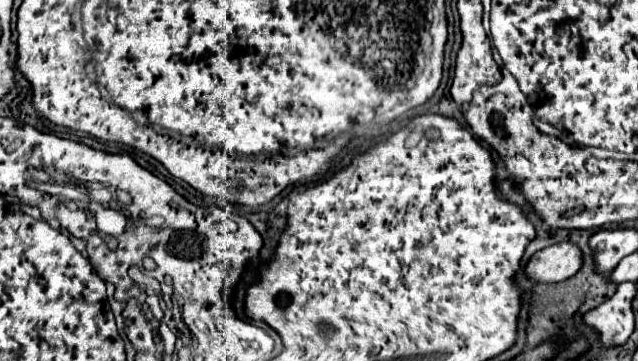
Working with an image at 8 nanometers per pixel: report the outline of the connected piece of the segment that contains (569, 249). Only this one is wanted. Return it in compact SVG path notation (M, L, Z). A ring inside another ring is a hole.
M558 243L534 253L524 271L534 283L558 283L572 277L582 265L582 253L574 243Z

